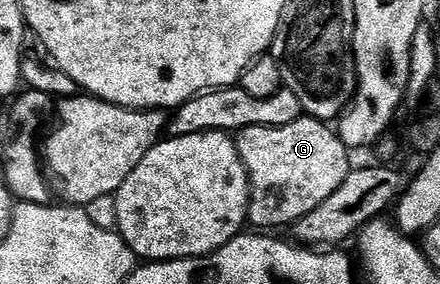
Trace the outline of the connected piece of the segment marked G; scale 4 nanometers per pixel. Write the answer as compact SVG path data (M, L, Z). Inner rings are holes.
M302 115L295 123L287 123L287 127L247 127L236 134L237 150L241 156L243 167L249 176L249 211L247 221L250 226L258 225L261 231L277 231L280 225L292 226L293 222L315 211L323 199L329 198L347 179L351 171L349 146L341 142L341 138L326 122L316 117Z

